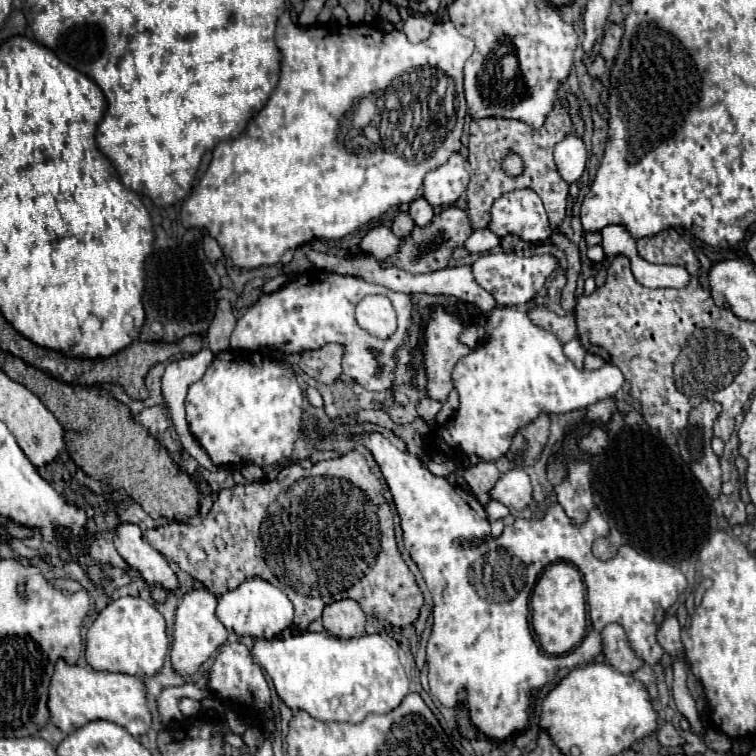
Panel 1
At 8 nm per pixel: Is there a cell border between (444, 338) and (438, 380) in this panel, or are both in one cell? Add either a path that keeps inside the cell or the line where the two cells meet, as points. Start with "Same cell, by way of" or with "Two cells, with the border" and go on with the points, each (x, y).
Same cell, by way of (440, 359)

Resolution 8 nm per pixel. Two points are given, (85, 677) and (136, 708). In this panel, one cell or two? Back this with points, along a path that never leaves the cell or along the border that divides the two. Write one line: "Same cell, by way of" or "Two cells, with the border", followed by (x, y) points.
Same cell, by way of (101, 679), (112, 698)

